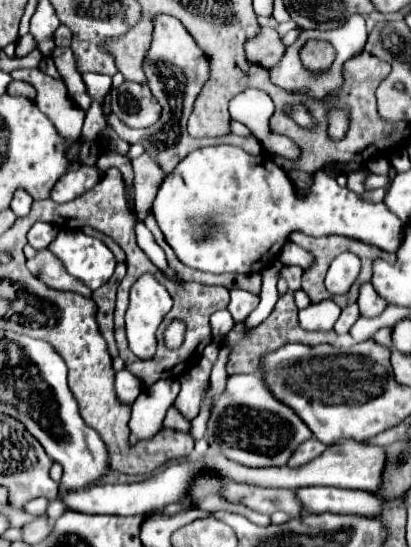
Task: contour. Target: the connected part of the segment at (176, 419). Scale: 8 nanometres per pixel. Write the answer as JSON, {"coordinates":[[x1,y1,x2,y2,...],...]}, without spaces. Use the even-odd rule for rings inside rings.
{"coordinates":[[171,406,169,412,167,412,167,416,165,416,163,426,171,426,171,428,175,428,175,430,185,430,185,432,189,432,191,420,187,420,175,406]]}

